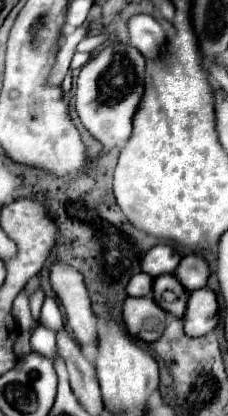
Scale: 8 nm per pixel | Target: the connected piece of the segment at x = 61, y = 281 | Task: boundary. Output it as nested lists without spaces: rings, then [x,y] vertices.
[[[56,262],[50,268],[50,282],[64,306],[66,324],[70,326],[78,344],[82,348],[94,348],[98,338],[98,318],[90,308],[90,300],[82,276],[74,272],[74,268]]]

